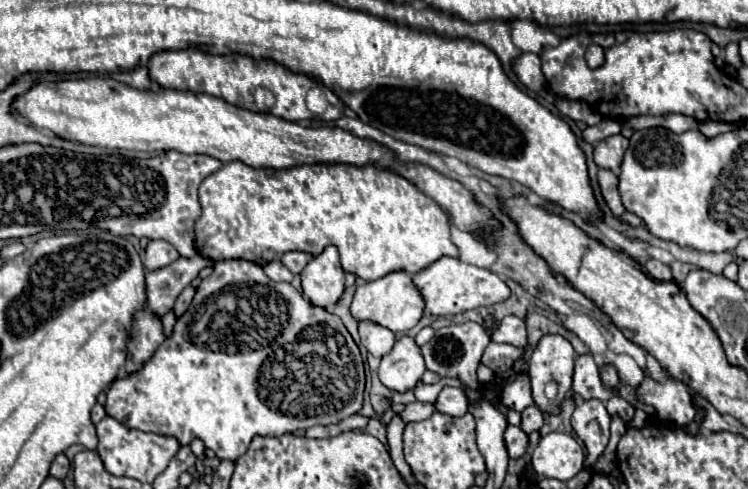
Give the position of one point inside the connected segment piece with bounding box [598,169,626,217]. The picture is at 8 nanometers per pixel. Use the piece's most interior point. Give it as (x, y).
(608, 181)

